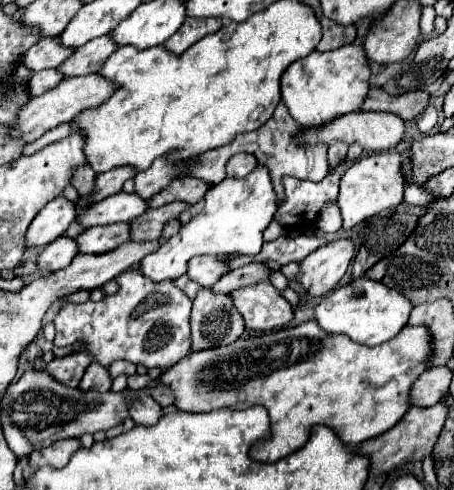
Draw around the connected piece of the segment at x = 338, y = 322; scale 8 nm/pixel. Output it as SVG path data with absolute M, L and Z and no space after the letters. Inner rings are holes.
M361 277L325 295L321 303L315 307L315 319L329 333L345 333L353 341L373 347L393 339L407 325L411 311L413 305L409 303L409 299L405 299L405 295L391 287L385 287L383 283Z

